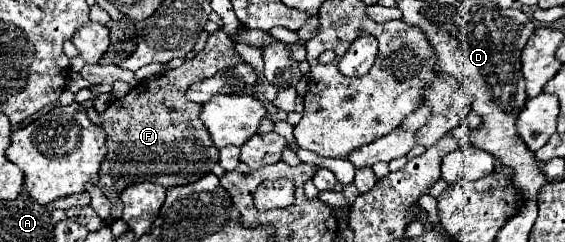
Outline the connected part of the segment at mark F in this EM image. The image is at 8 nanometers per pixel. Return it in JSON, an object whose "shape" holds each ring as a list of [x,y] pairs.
{"shape":[[[219,29],[219,31],[209,35],[205,49],[197,57],[185,61],[179,69],[165,71],[153,83],[143,83],[143,85],[131,89],[123,99],[115,99],[113,103],[109,103],[109,107],[103,113],[99,113],[95,107],[87,109],[87,117],[95,125],[103,127],[105,133],[107,133],[107,157],[101,163],[97,185],[103,189],[103,193],[111,201],[111,217],[121,217],[121,207],[119,207],[121,199],[119,199],[119,195],[129,185],[135,185],[135,183],[141,183],[141,181],[159,183],[163,187],[189,185],[189,183],[195,183],[195,181],[199,181],[199,179],[203,179],[205,175],[211,173],[213,165],[219,159],[219,149],[213,145],[205,125],[199,119],[201,105],[191,103],[189,99],[185,99],[183,93],[189,89],[191,83],[201,81],[205,77],[213,77],[219,69],[229,69],[229,67],[239,65],[239,63],[243,63],[243,61],[241,61],[241,55],[235,53],[235,43]]]}

